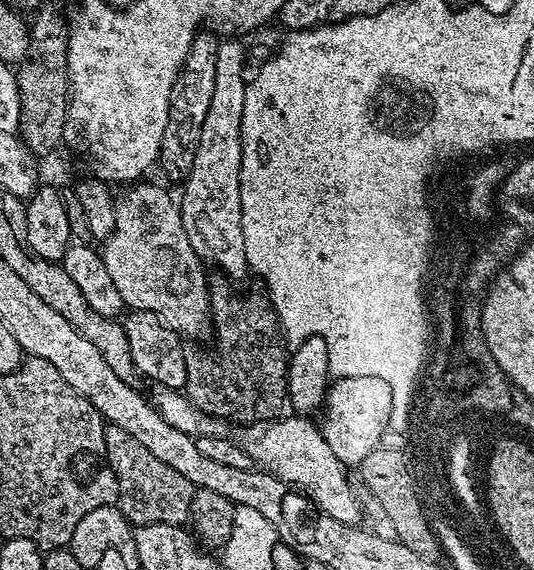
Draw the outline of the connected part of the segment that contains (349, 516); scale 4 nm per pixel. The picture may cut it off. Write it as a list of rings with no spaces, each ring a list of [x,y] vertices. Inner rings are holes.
[[[279,417],[265,425],[254,425],[245,432],[244,448],[255,468],[269,471],[277,479],[289,483],[313,501],[315,508],[330,519],[351,525],[359,522],[362,507],[358,495],[350,484],[347,468],[332,453],[332,445],[322,435],[322,428],[310,417],[286,419]]]

